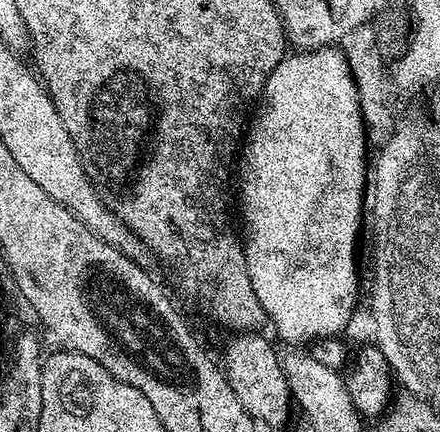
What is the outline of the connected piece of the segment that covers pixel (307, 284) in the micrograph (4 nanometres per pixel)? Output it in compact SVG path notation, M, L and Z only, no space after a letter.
M315 49L312 52L300 51L295 55L296 57L283 57L272 75L268 75L266 86L262 88L260 100L253 110L252 120L244 137L246 158L242 161L242 221L246 224L244 248L252 291L256 291L260 307L264 307L269 324L274 324L275 331L283 337L281 340L285 344L302 347L321 338L337 338L338 332L353 319L354 308L358 305L358 261L354 258L354 252L358 249L358 228L362 225L362 192L365 189L367 192L368 189L368 132L362 117L361 103L358 101L358 84L354 82L353 73L341 49Z

